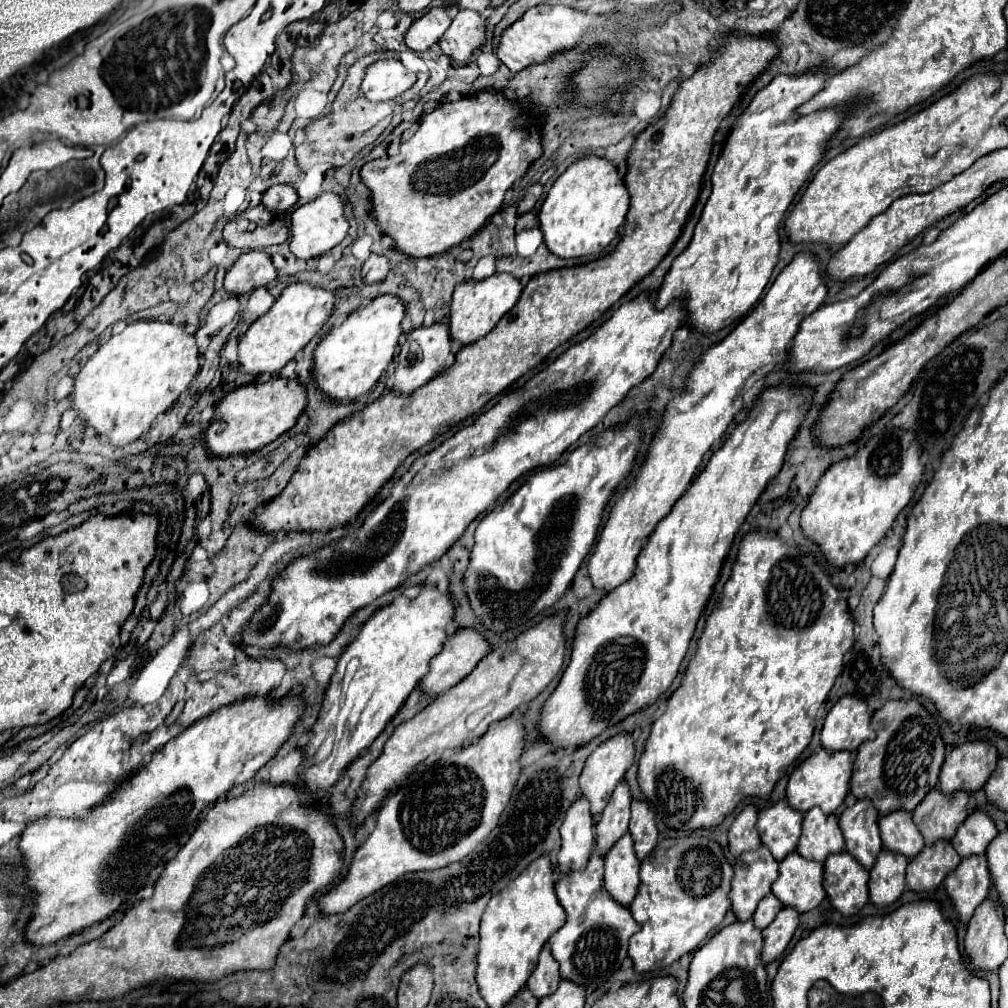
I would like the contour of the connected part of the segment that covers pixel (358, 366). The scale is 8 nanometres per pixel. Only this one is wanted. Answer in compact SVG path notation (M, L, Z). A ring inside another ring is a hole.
M381 295L367 307L353 311L339 327L333 327L313 351L313 377L317 389L329 401L355 401L369 393L393 359L403 317L405 305L397 297Z

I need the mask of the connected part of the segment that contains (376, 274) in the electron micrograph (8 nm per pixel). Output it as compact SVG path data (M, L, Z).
M371 253L369 259L363 263L363 283L373 285L373 283L383 281L385 275L389 273L389 269L391 269L391 265L389 265L387 257Z

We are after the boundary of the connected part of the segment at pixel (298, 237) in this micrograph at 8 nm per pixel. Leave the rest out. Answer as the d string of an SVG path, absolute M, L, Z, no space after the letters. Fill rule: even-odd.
M323 193L315 201L295 209L291 217L291 253L303 261L317 259L329 253L335 245L339 245L347 235L347 229L349 229L349 223L343 217L341 197L335 193Z

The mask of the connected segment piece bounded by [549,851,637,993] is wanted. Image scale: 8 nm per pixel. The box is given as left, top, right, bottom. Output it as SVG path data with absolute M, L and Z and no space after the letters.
M597 851L589 855L585 869L561 875L555 885L567 919L565 925L549 937L551 953L561 965L561 977L583 985L589 993L601 987L627 957L627 941L637 931L631 911L617 903L603 883L603 859Z

